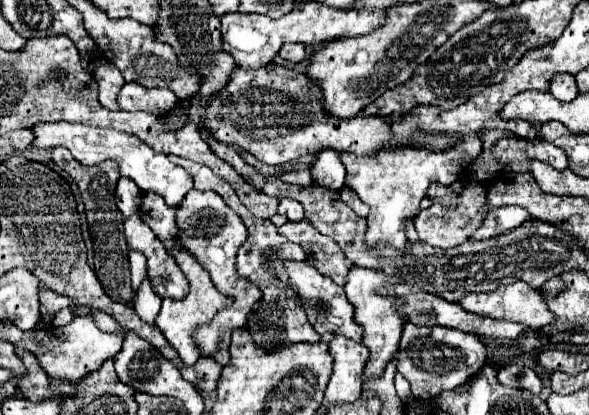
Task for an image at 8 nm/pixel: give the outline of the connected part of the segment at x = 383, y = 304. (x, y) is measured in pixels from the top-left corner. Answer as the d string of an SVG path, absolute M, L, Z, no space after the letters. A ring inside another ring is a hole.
M352 266L350 272L348 272L348 282L344 284L344 292L346 292L350 304L354 304L354 308L356 308L356 316L354 316L356 322L364 330L362 344L370 350L370 360L366 362L362 382L368 382L372 378L380 378L380 374L384 374L386 364L392 362L394 356L398 354L402 326L406 322L404 314L400 312L400 308L404 308L404 298L376 294L376 290L382 290L382 288L388 290L388 288L392 288L396 284L404 284L404 278L400 274L390 276L390 274L384 274L384 270L362 268L362 266Z

